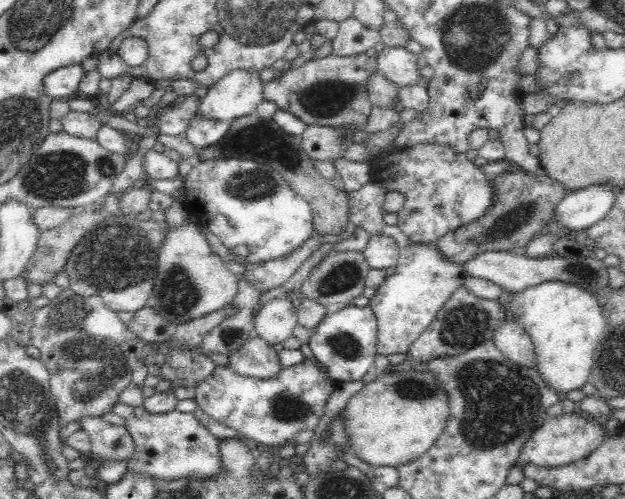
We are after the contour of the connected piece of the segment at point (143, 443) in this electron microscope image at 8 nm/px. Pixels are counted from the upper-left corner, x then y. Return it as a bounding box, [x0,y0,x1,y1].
[108,402,220,481]

